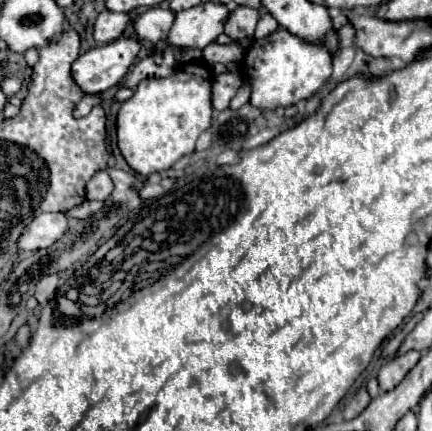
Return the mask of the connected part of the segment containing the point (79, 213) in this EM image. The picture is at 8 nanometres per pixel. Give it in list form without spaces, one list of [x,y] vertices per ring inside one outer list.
[[[83,201],[79,207],[73,207],[73,211],[65,211],[65,215],[67,217],[77,217],[77,219],[87,219],[89,215],[93,215],[93,213],[97,213],[99,209],[101,209],[101,201],[97,201],[97,203],[87,203],[87,201]]]

